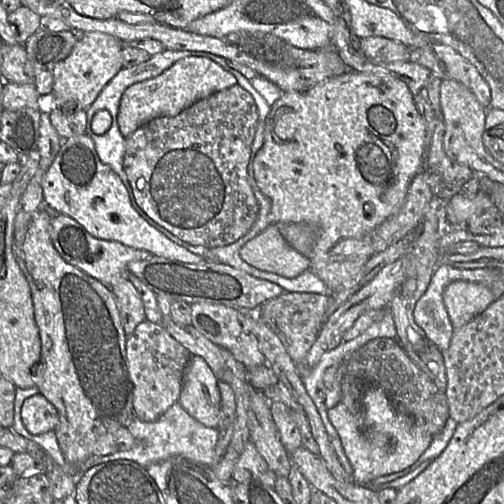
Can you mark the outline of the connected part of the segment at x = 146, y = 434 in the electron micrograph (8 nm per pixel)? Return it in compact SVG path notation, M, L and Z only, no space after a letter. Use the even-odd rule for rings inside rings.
M178 402L173 404L156 421L146 422L134 417L126 428L136 440L133 448L107 455L92 455L80 467L80 473L85 468L91 468L99 463L117 459L133 460L144 467L171 458L181 458L206 466L211 466L213 463L215 448L219 440L219 429L203 425L193 418Z

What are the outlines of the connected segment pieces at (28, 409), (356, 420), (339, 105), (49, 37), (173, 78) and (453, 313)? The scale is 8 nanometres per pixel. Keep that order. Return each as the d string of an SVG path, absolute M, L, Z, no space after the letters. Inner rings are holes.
M41 393L24 401L21 417L25 428L32 434L52 431L59 421L57 409Z
M370 388L366 392L358 411L351 411L340 401L329 409L328 417L351 465L352 481L360 485L369 485L380 476L411 466L432 440L432 435L421 422L398 410L379 388Z
M348 69L342 75L327 79L305 91L282 92L279 99L271 105L264 125L263 145L251 162L253 179L259 190L270 199L272 223L308 222L319 228L318 239L309 255L310 270L327 285L331 292L349 289L360 283L366 262L375 254L371 238L372 232L399 211L406 199L413 178L425 166L425 137L426 124L416 108L410 89L402 80L390 75Z
M38 29L24 42L23 47L34 70L34 86L40 96L52 94L54 67L70 55L78 40L79 33L72 30L51 32Z
M182 58L159 76L135 83L126 89L117 116L119 130L127 138L155 118L176 116L195 102L235 84L237 80L231 73L208 58Z
M457 280L444 291L444 303L454 330L466 325L494 301L492 290L479 283Z

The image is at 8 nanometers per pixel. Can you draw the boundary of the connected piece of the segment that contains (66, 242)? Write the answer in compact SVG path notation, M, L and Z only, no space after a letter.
M64 214L51 218L50 236L55 249L67 263L106 285L111 285L117 277L127 271L130 262L144 260L151 255L146 250L132 248L118 241L96 238L81 224Z

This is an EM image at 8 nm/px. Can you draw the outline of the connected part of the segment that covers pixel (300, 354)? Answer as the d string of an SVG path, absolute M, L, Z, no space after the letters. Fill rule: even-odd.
M285 292L263 303L258 308L262 319L280 337L296 365L302 363L314 344L323 324L323 317L329 306L329 300L330 295Z

